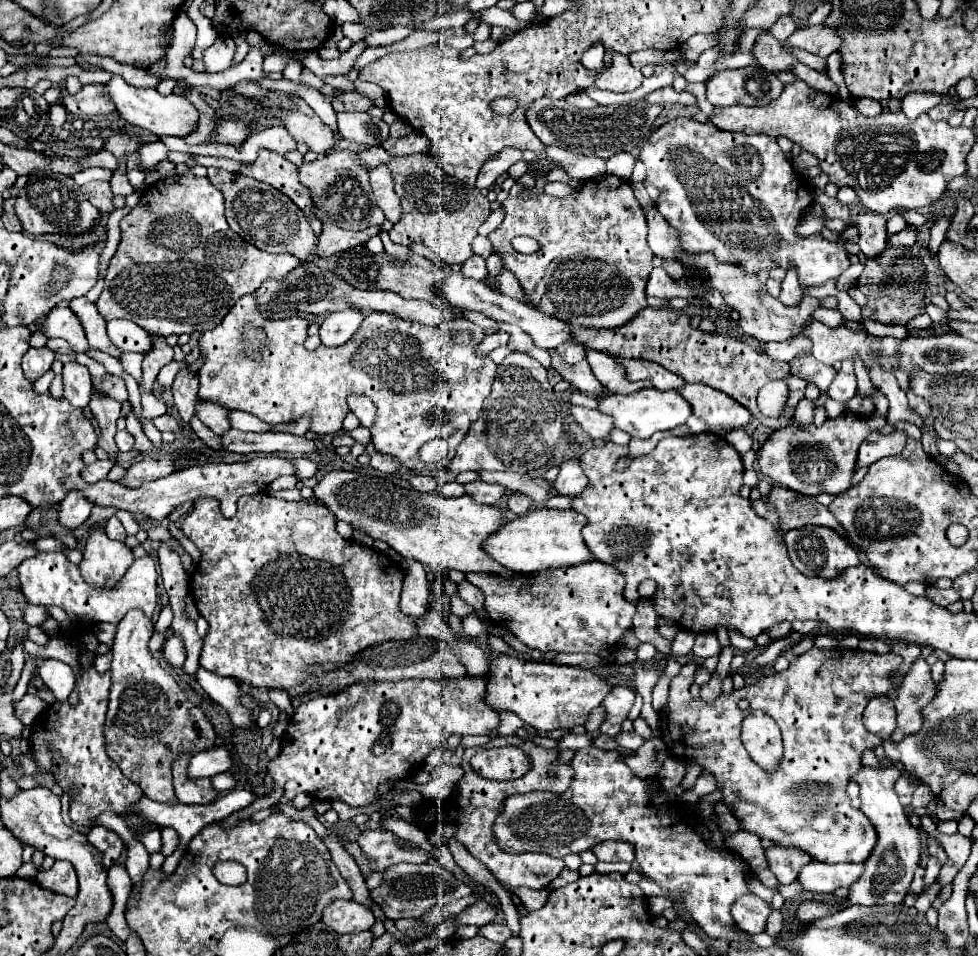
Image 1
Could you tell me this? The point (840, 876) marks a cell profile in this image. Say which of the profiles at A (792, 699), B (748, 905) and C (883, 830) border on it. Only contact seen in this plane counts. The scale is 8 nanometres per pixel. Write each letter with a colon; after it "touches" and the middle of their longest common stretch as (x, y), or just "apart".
A: touches (838, 862)
B: apart
C: touches (860, 877)

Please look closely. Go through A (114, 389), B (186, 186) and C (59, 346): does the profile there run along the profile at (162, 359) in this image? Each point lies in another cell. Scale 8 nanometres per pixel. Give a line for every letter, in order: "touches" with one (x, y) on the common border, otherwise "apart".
A: apart
B: touches (158, 334)
C: apart

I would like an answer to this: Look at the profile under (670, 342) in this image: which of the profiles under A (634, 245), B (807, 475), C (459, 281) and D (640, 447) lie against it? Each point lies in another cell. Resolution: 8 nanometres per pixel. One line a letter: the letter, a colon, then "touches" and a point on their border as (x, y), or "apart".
A: touches (607, 329)
B: touches (785, 426)
C: touches (572, 334)
D: apart

